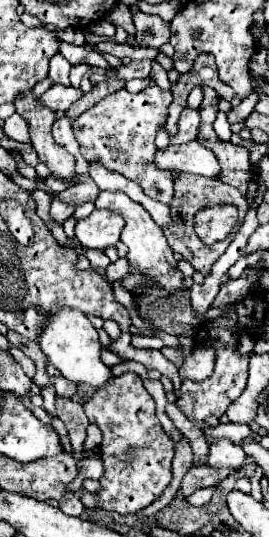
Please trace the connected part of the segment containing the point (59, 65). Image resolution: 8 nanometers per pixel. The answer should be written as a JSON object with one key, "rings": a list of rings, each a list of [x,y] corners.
{"rings":[[[54,54],[54,56],[50,58],[50,72],[48,72],[48,78],[50,78],[54,84],[70,86],[70,80],[68,80],[70,68],[72,68],[72,64],[70,64],[62,54]]]}

